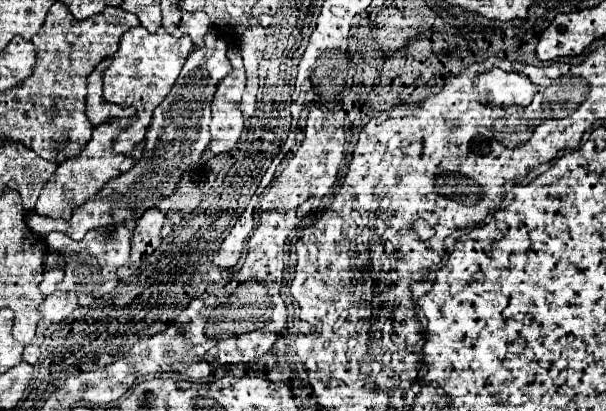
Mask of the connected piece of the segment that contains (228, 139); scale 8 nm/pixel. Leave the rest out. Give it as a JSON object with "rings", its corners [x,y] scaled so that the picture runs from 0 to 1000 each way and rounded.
{"rings":[[[376,100],[376,144],[383,153],[383,178],[360,202],[350,241],[350,294],[347,324],[350,372],[376,372],[396,338],[403,314],[403,285],[396,275],[396,236],[406,212],[403,158],[396,139],[393,100]]]}

